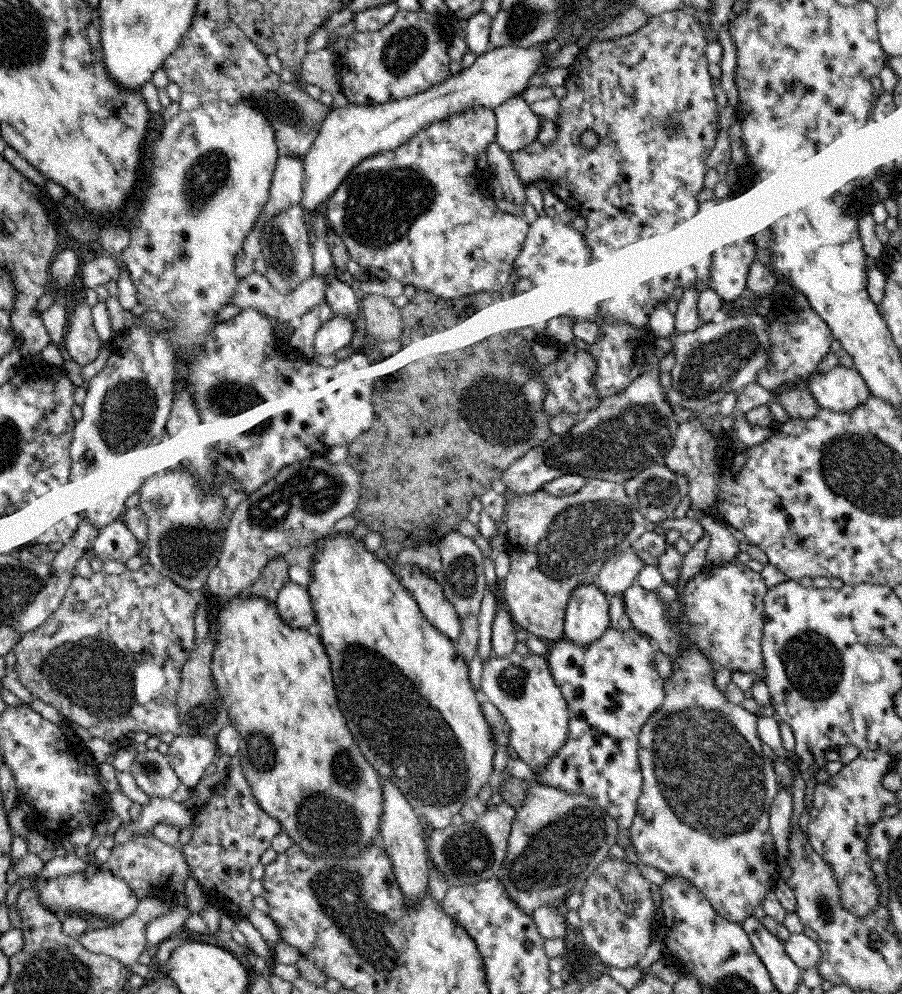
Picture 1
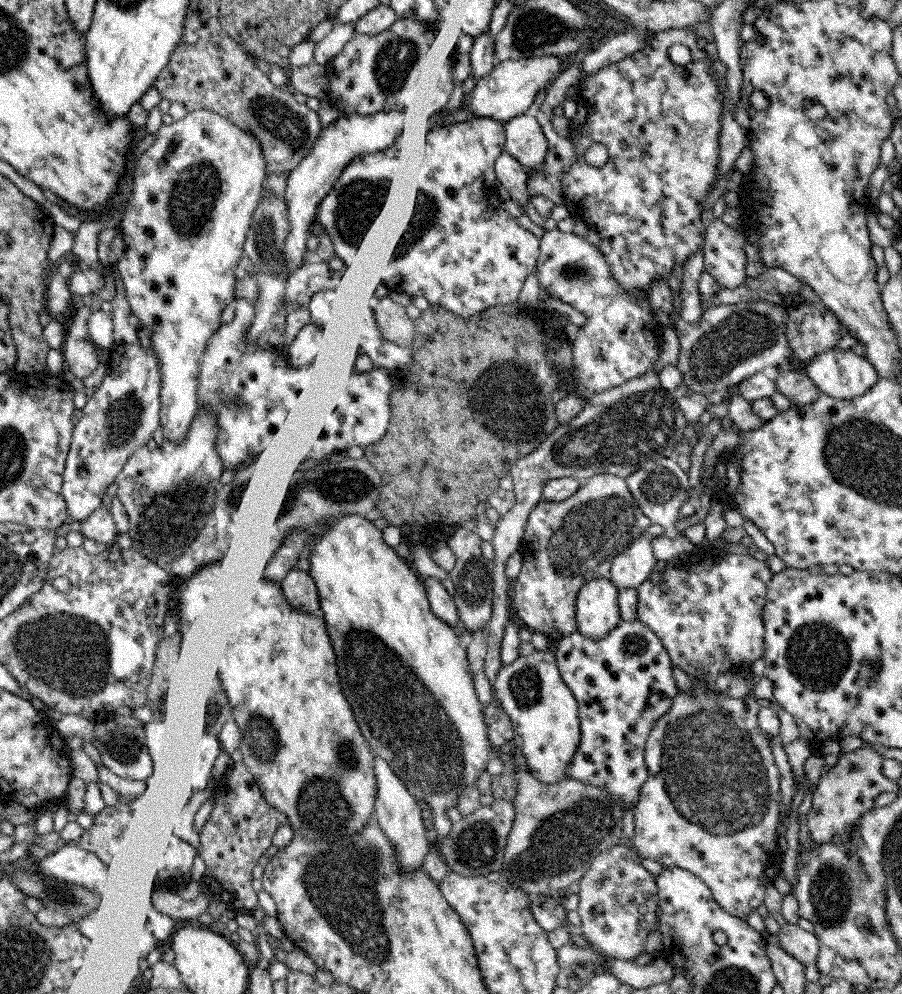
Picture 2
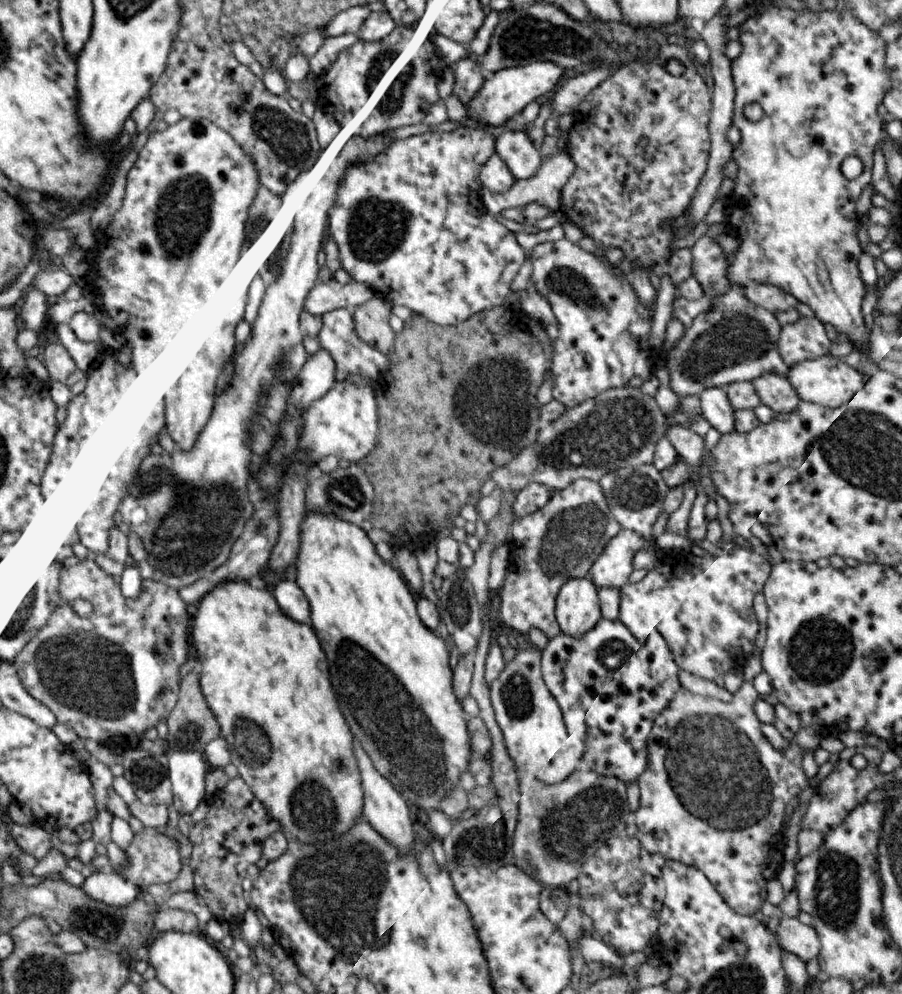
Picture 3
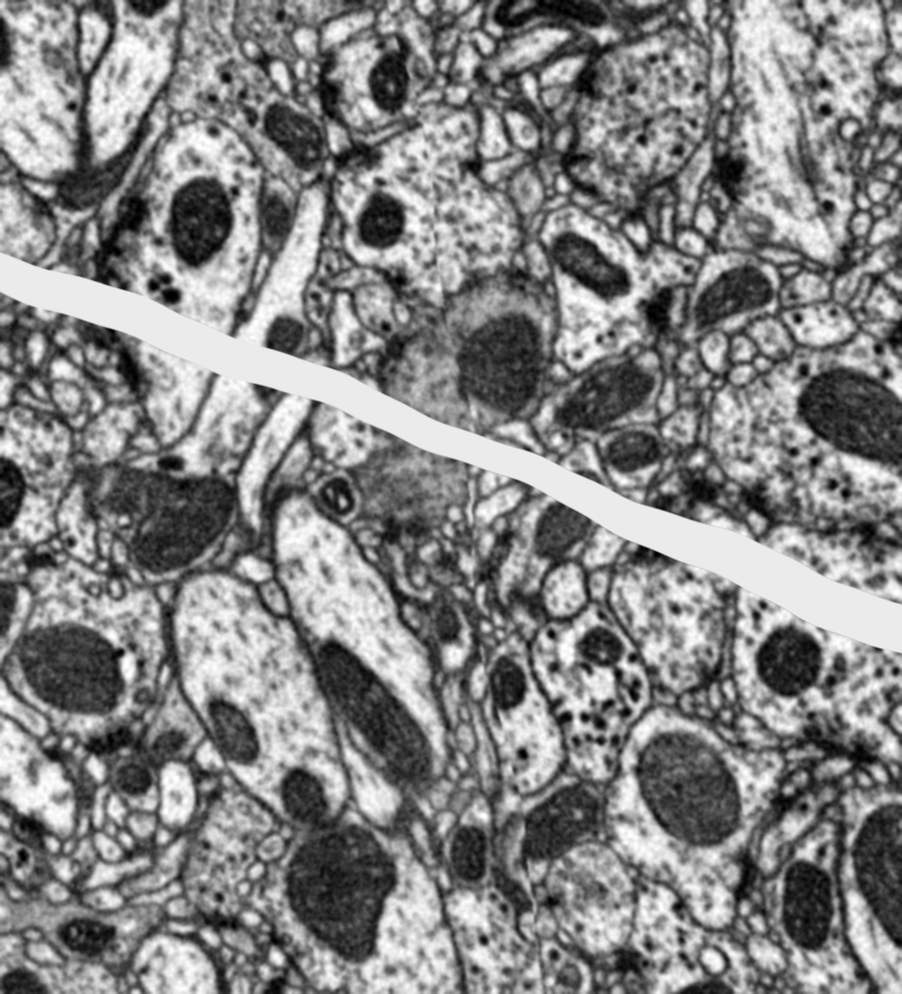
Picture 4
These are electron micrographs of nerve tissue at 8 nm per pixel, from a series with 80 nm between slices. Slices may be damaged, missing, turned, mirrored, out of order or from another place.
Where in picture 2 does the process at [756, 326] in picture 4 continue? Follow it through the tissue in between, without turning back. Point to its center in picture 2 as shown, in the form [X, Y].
[798, 387]

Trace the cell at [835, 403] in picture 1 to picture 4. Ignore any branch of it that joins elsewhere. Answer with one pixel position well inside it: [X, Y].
[823, 326]

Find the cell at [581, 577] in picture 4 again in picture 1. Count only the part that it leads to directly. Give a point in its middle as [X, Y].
[587, 618]

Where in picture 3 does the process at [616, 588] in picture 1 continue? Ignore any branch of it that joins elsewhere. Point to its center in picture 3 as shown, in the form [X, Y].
[612, 569]

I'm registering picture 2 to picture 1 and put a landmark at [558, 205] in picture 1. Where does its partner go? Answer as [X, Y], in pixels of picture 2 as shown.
[571, 221]

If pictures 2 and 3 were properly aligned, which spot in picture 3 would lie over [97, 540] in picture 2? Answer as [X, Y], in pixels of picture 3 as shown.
[115, 563]

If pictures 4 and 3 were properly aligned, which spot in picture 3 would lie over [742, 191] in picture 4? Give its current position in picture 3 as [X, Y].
[741, 231]

